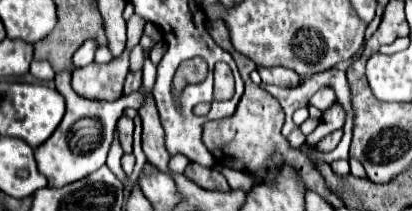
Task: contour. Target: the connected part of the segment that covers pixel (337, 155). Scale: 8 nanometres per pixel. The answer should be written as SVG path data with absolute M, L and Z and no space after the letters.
M347 119L347 125L343 127L343 131L345 131L345 135L343 135L341 143L331 153L321 153L313 150L311 151L311 155L316 159L323 159L327 163L331 163L335 159L349 159L349 143L351 143L351 133L353 133L353 121L351 119Z

